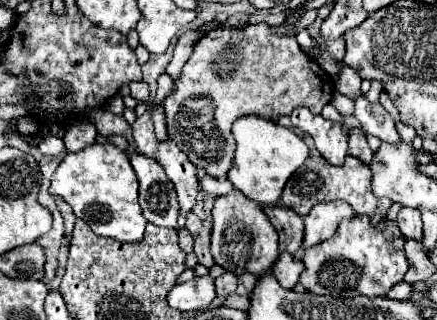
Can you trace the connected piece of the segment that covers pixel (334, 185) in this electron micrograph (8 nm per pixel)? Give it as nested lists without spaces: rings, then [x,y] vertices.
[[[306,134],[304,141],[311,150],[311,158],[309,158],[309,162],[305,162],[305,166],[301,166],[301,170],[297,170],[297,174],[293,174],[293,178],[289,178],[289,182],[283,190],[283,198],[281,198],[281,202],[285,206],[289,206],[297,214],[305,216],[305,214],[309,214],[313,204],[333,202],[333,200],[341,198],[357,214],[367,214],[371,218],[372,224],[378,224],[386,217],[391,202],[385,200],[385,198],[377,198],[371,192],[371,170],[369,170],[367,164],[363,164],[359,158],[347,156],[343,166],[333,166],[315,150],[314,141],[310,135]]]

